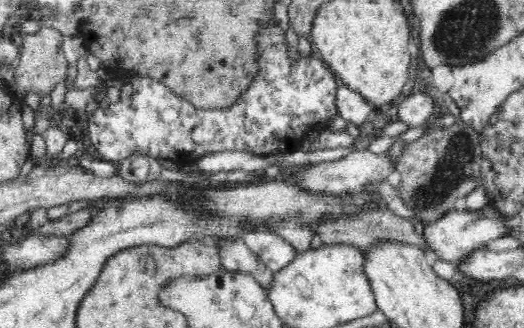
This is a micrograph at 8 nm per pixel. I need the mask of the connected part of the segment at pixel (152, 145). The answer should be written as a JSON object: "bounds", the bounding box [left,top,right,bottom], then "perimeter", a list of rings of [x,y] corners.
{"bounds":[88,23,341,166],"perimeter":[[[278,23],[265,26],[254,35],[254,57],[257,65],[255,77],[247,89],[239,95],[235,103],[225,108],[201,109],[184,100],[178,93],[152,79],[151,76],[137,76],[121,87],[121,99],[107,109],[98,108],[88,115],[89,136],[93,150],[99,151],[103,159],[116,166],[128,155],[143,154],[170,159],[178,165],[195,163],[208,153],[220,151],[242,151],[255,155],[287,155],[301,149],[309,131],[324,129],[331,119],[339,117],[338,90],[341,84],[338,77],[324,61],[315,55],[297,55],[291,57],[289,41],[285,31]]]}

